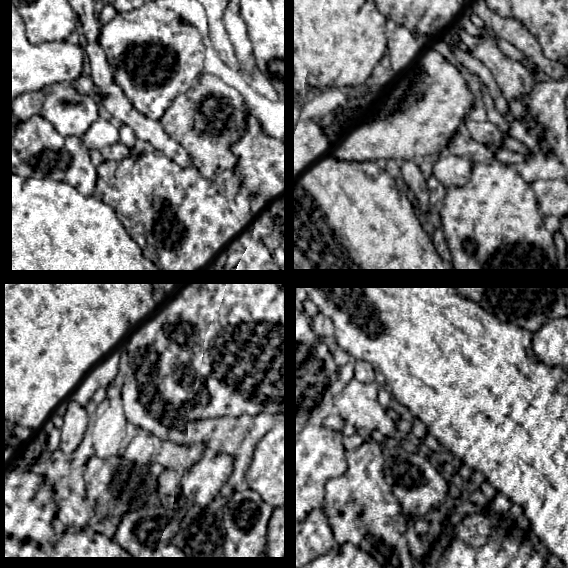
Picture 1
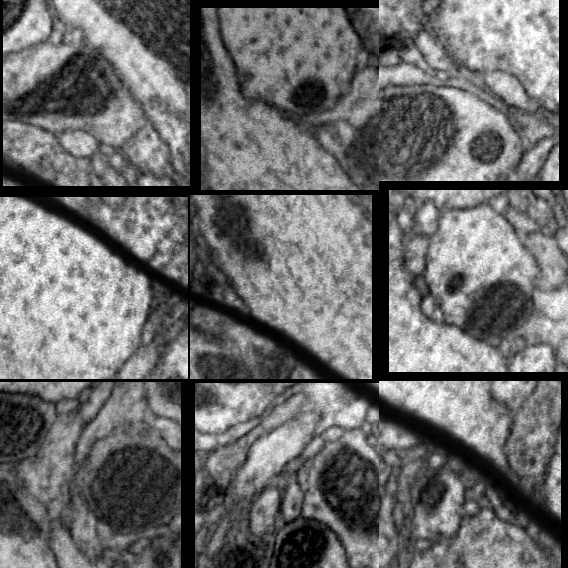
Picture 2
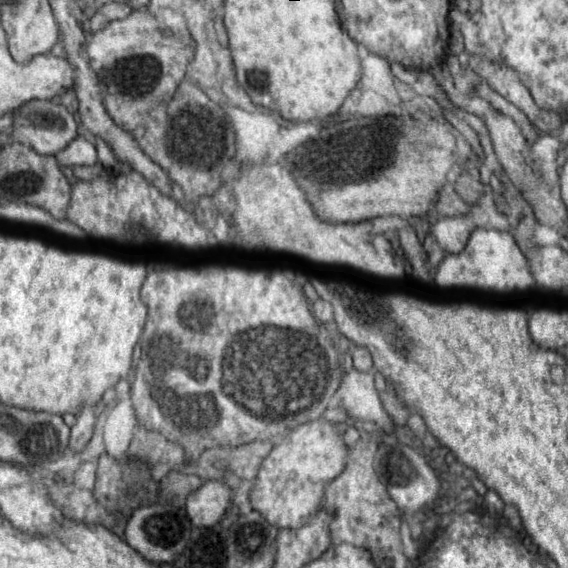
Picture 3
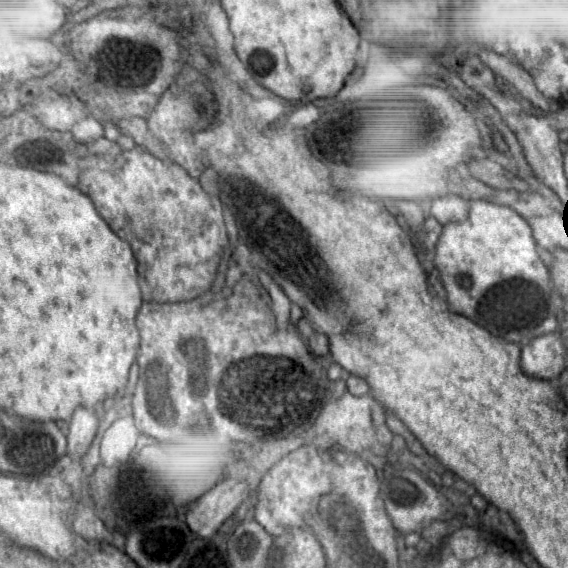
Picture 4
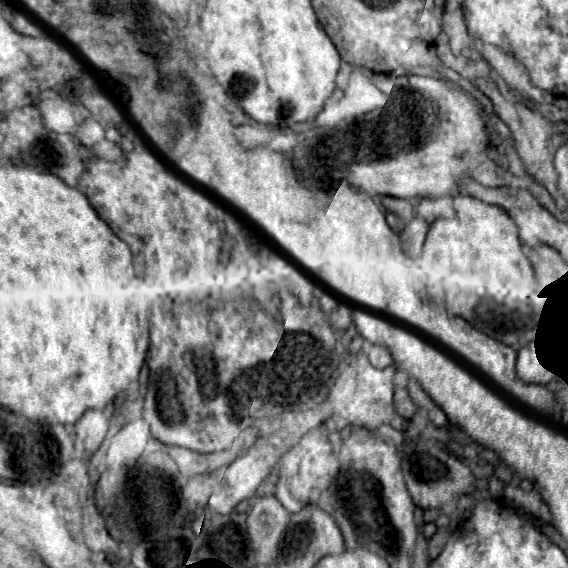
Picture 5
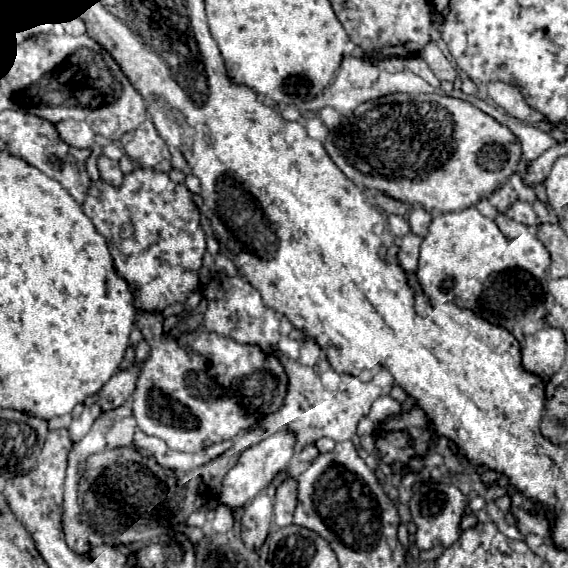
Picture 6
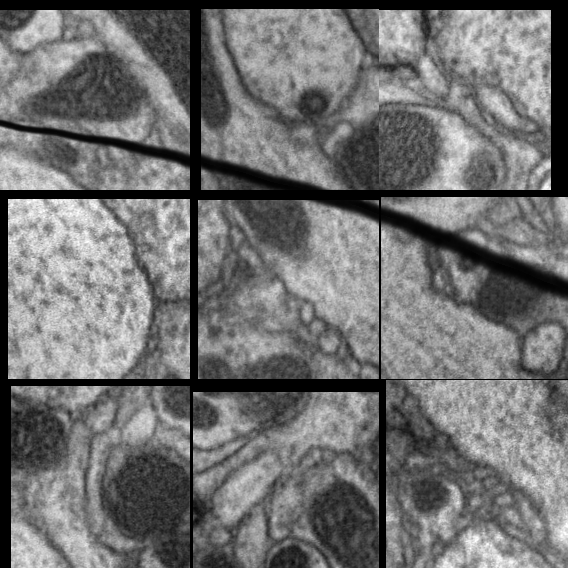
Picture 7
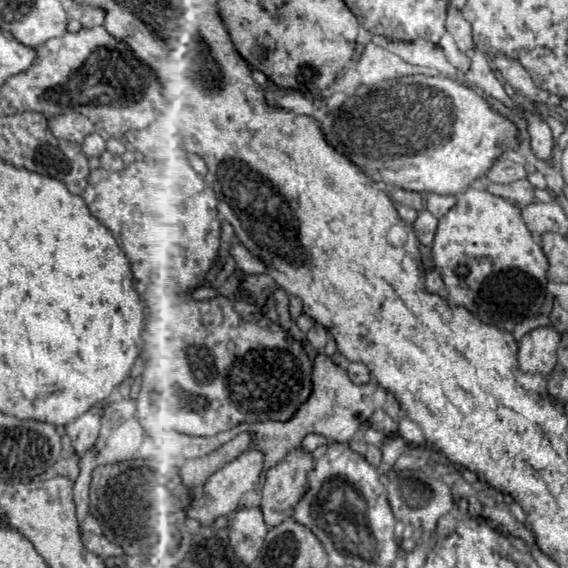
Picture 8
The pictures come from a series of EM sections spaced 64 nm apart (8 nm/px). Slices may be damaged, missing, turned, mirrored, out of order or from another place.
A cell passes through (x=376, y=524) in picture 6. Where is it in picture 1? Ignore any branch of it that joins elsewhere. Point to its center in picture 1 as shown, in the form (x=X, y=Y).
(x=363, y=510)

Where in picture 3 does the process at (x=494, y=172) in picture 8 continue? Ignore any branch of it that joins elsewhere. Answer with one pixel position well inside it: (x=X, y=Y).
(x=469, y=189)

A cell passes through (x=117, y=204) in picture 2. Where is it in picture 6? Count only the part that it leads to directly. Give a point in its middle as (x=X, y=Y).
(x=110, y=171)

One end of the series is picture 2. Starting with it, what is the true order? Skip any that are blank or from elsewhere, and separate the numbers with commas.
2, 6, 7, 8, 5, 4, 1, 3

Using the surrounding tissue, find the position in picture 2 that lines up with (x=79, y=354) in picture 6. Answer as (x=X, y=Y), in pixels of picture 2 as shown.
(x=97, y=339)

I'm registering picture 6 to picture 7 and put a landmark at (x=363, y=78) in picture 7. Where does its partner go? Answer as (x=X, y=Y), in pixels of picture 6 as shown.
(x=345, y=67)

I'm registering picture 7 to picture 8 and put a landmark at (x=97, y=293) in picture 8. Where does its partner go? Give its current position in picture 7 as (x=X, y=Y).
(x=109, y=282)

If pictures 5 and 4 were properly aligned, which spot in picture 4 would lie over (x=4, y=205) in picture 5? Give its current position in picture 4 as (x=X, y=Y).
(x=8, y=201)

